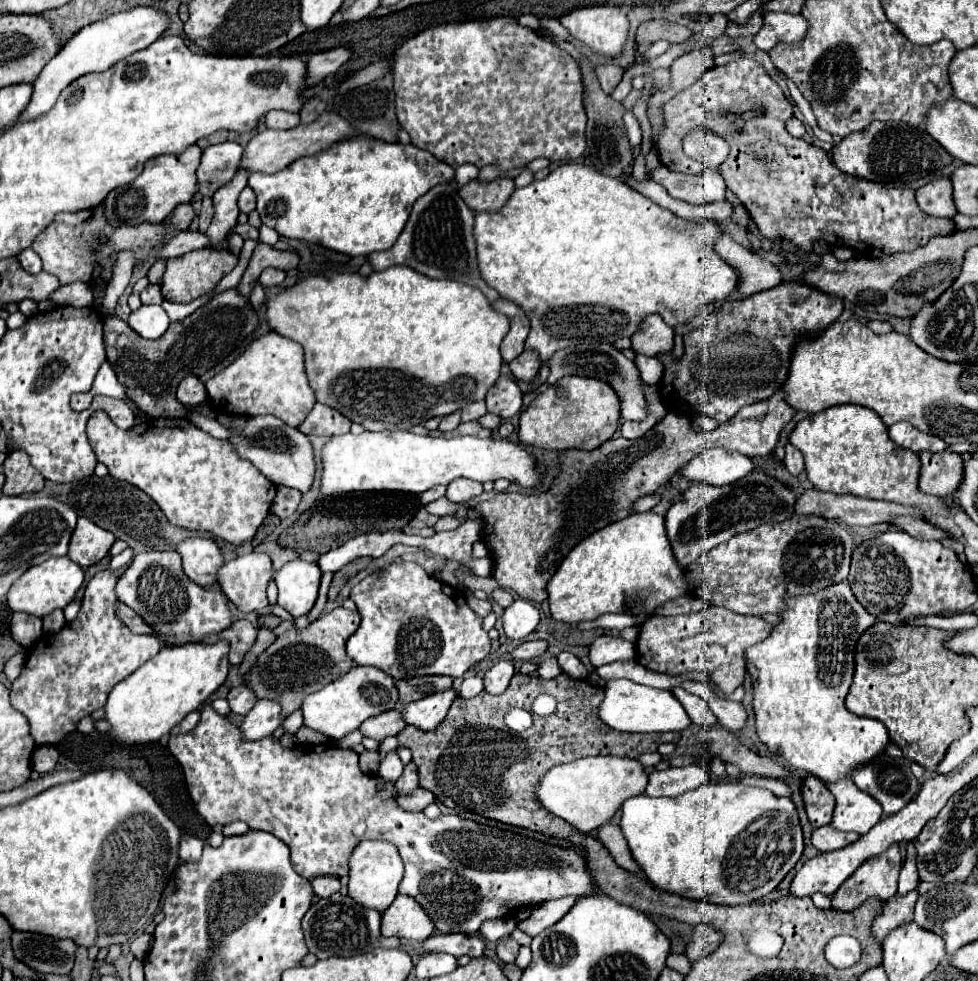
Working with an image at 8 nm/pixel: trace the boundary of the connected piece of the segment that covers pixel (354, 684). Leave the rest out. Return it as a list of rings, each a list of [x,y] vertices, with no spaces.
[[[353,666],[347,674],[339,676],[337,680],[327,684],[323,690],[309,694],[301,706],[305,726],[321,732],[333,740],[339,740],[339,738],[351,734],[367,718],[383,714],[393,708],[397,708],[395,680],[391,676],[387,676],[385,672],[381,672],[379,668],[371,668],[371,666]]]

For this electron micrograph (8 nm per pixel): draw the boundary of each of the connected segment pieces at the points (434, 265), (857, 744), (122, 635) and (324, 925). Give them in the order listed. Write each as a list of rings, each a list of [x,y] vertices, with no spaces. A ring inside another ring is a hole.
[[[437,184],[415,202],[411,216],[397,242],[389,250],[371,254],[369,262],[373,270],[385,270],[395,264],[405,264],[429,278],[447,278],[461,284],[469,284],[485,292],[489,300],[497,300],[499,294],[487,286],[479,272],[473,238],[473,216],[475,214],[463,204],[453,184]]]
[[[843,580],[815,594],[785,596],[785,610],[779,612],[779,618],[781,622],[773,626],[769,638],[745,650],[747,674],[753,680],[753,710],[759,740],[771,752],[781,756],[789,768],[805,770],[823,782],[845,778],[849,768],[867,764],[873,756],[885,752],[889,742],[887,728],[881,722],[851,714],[845,708],[845,696],[855,672],[855,646],[859,636],[875,624],[875,616],[865,612],[847,580]]]
[[[111,570],[97,572],[85,588],[85,596],[77,620],[67,622],[65,628],[59,630],[57,634],[43,634],[39,642],[31,648],[21,668],[21,676],[11,686],[11,706],[27,718],[31,726],[31,736],[39,746],[57,744],[67,734],[75,732],[77,722],[83,716],[89,716],[105,706],[109,692],[117,682],[131,676],[141,664],[145,664],[161,650],[161,640],[157,636],[135,634],[117,618],[115,610],[119,600],[115,594],[115,584],[117,584],[117,576]]]
[[[339,892],[317,900],[309,912],[303,918],[303,932],[305,942],[311,954],[317,958],[329,958],[329,956],[357,956],[363,952],[371,952],[375,948],[397,948],[399,938],[385,938],[379,932],[381,914],[377,910],[363,908],[349,896],[341,896]]]

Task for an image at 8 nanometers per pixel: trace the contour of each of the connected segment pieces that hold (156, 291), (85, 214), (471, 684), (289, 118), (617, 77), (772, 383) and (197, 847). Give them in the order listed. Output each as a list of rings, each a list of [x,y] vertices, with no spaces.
[[[149,284],[143,292],[141,292],[141,302],[143,304],[161,304],[165,298],[161,296],[161,286],[153,286]]]
[[[103,204],[75,212],[75,214],[57,214],[57,218],[35,238],[31,248],[41,256],[43,270],[57,276],[61,284],[71,282],[85,282],[92,284],[98,279],[104,280],[107,284],[112,278],[112,265],[115,258],[123,250],[131,250],[135,254],[135,266],[147,260],[151,250],[159,246],[167,236],[165,222],[159,224],[139,224],[139,226],[117,226],[113,228],[107,218]]]
[[[469,676],[469,678],[463,680],[459,696],[461,696],[461,698],[473,698],[473,696],[477,696],[481,690],[483,690],[483,678],[481,678],[481,676]]]
[[[271,110],[265,116],[265,124],[267,128],[281,128],[281,130],[289,130],[299,126],[299,114],[291,114],[285,110]]]
[[[605,62],[605,64],[595,66],[593,72],[595,72],[595,76],[597,76],[597,80],[599,80],[601,88],[603,88],[603,92],[609,94],[609,92],[613,92],[613,88],[621,82],[625,68],[617,66],[617,64],[613,64],[613,62]]]
[[[801,280],[783,282],[769,292],[759,292],[737,302],[723,302],[717,312],[707,316],[701,328],[683,338],[685,352],[681,360],[673,360],[669,354],[659,356],[665,364],[659,388],[665,408],[683,416],[691,416],[695,410],[695,414],[703,412],[717,422],[725,422],[739,408],[767,400],[783,384],[799,336],[821,332],[841,312],[843,300],[839,296],[825,294]]]
[[[183,834],[181,842],[179,842],[179,858],[183,862],[191,862],[191,860],[199,860],[201,852],[203,852],[203,840],[191,836],[191,834]]]

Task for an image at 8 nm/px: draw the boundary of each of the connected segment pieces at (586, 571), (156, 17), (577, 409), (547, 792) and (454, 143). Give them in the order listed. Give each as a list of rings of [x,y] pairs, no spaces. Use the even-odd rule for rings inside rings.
[[[633,512],[629,518],[617,520],[585,540],[581,540],[561,562],[553,578],[547,582],[549,592],[549,604],[551,604],[551,616],[553,620],[561,622],[583,622],[583,620],[595,620],[607,612],[623,612],[631,616],[649,616],[657,606],[661,606],[667,600],[673,600],[677,596],[683,596],[687,592],[687,582],[683,576],[683,570],[673,560],[673,552],[669,548],[667,532],[665,532],[665,518],[655,512]]]
[[[135,6],[129,8],[125,12],[113,14],[105,20],[93,22],[85,28],[81,28],[41,70],[39,80],[33,82],[33,96],[29,106],[21,112],[21,116],[17,118],[17,122],[29,122],[35,120],[39,116],[43,116],[45,112],[49,112],[53,108],[53,104],[57,102],[59,94],[63,88],[69,86],[69,82],[77,80],[83,74],[89,72],[105,72],[107,68],[111,68],[113,64],[117,64],[121,58],[147,48],[149,44],[153,44],[165,30],[169,28],[169,16],[165,10],[155,8],[155,6]]]
[[[563,376],[555,386],[549,386],[545,392],[541,392],[525,412],[521,412],[519,418],[519,440],[527,446],[543,448],[543,450],[569,450],[569,448],[581,448],[581,450],[593,450],[599,448],[603,442],[611,440],[619,426],[619,398],[613,388],[609,388],[607,382],[597,378],[585,378],[585,376]]]
[[[587,756],[551,768],[539,782],[537,798],[551,814],[567,820],[579,832],[591,832],[611,822],[625,798],[645,792],[647,772],[643,764],[627,756]]]
[[[493,16],[441,24],[419,32],[395,52],[395,106],[411,142],[451,168],[461,164],[497,166],[501,172],[527,166],[535,158],[575,160],[585,150],[583,84],[577,62],[551,40],[521,26],[513,16]]]

